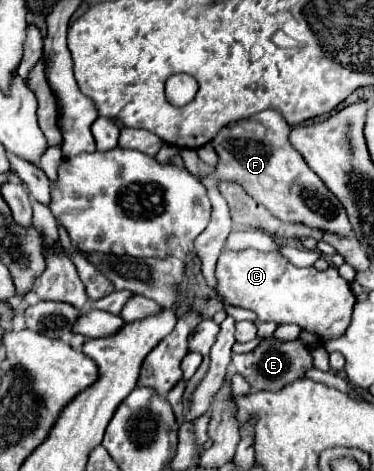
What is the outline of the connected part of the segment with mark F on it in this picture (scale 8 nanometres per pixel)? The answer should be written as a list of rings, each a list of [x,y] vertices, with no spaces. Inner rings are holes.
[[[264,110],[264,112],[254,114],[252,118],[226,126],[212,140],[212,146],[216,148],[220,156],[216,170],[206,177],[197,177],[206,186],[212,213],[210,224],[198,236],[198,240],[194,242],[194,248],[196,248],[198,258],[202,260],[202,274],[206,278],[206,284],[214,292],[216,292],[216,274],[214,274],[216,260],[232,230],[228,204],[218,190],[218,184],[224,180],[236,182],[242,188],[246,188],[246,192],[256,202],[266,206],[282,222],[296,222],[296,224],[304,224],[322,232],[338,234],[338,236],[346,236],[352,230],[352,224],[346,216],[344,206],[340,206],[338,198],[324,186],[324,182],[308,168],[304,158],[300,158],[300,154],[292,148],[292,144],[288,142],[288,134],[290,134],[288,122],[276,110]]]

